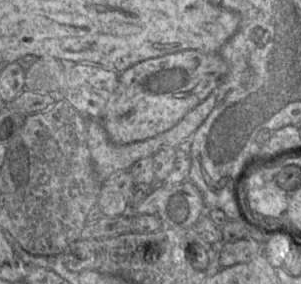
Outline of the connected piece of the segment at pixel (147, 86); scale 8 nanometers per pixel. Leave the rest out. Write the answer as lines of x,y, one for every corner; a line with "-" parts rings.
184,50
139,62
119,74
118,86
109,98
101,119
110,140
128,144
157,136
178,124
193,108
204,101
227,73
227,64
219,53

